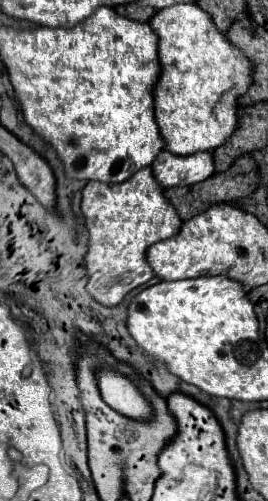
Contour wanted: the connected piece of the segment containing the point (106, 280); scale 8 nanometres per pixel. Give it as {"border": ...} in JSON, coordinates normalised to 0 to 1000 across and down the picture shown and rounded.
{"border":[[[563,335],[519,339],[526,359],[481,355],[451,367],[325,363],[302,395],[302,423],[332,463],[332,491],[310,511],[325,539],[325,583],[384,611],[437,611],[496,575],[541,567],[578,547],[541,519],[541,499],[631,471],[646,471],[675,439],[653,415],[601,387],[601,371],[571,355]]]}

